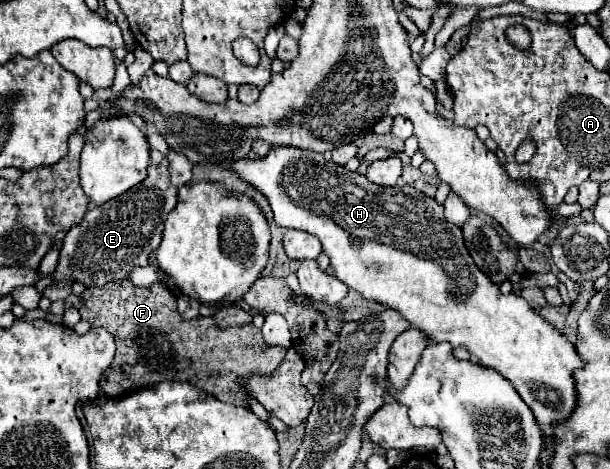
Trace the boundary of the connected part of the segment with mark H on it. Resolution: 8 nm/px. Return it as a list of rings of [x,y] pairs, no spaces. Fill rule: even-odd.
[[[270,147],[262,159],[240,159],[226,167],[268,199],[276,225],[316,235],[322,251],[330,257],[334,275],[350,289],[398,311],[412,327],[424,331],[430,341],[448,341],[452,347],[466,347],[476,363],[496,369],[504,379],[514,383],[514,389],[532,409],[538,423],[550,425],[570,415],[576,405],[572,371],[584,365],[574,345],[522,297],[500,293],[470,259],[462,229],[446,221],[444,207],[434,197],[424,195],[412,185],[374,185],[364,175],[350,173],[346,167],[332,163],[324,153],[300,151],[298,147]]]

